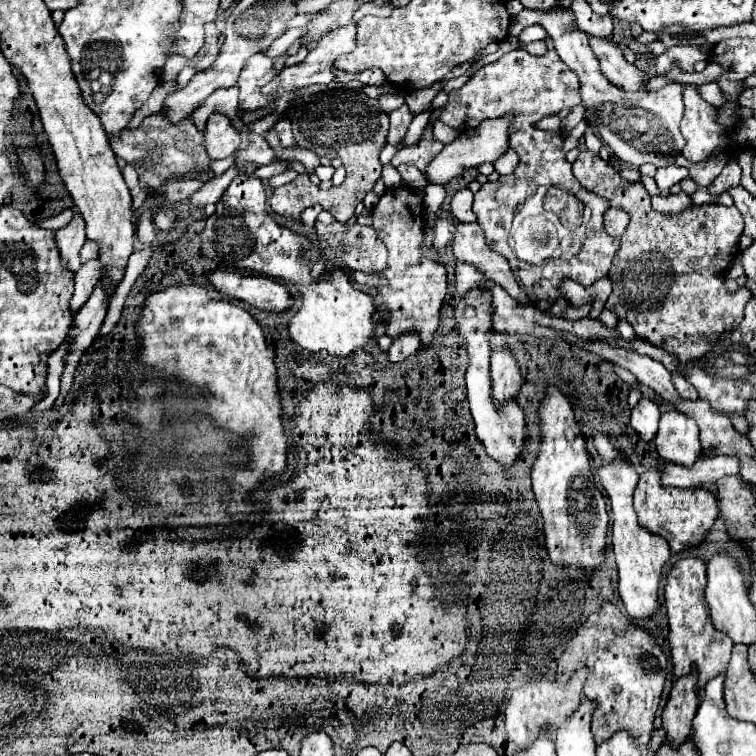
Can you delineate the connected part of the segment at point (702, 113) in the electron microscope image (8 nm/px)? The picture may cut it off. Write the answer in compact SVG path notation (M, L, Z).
M687 85L683 91L685 113L681 119L681 133L687 139L683 157L699 163L713 155L715 147L733 143L731 131L717 123L717 109L701 99L695 85Z

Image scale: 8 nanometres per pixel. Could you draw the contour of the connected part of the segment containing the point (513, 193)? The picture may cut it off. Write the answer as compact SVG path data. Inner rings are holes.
M555 49L547 51L541 57L533 57L525 51L511 51L511 53L505 53L499 61L479 69L461 89L451 91L449 101L445 103L445 107L439 115L439 121L443 121L445 125L449 125L453 129L461 129L461 131L477 129L481 125L481 121L485 121L485 119L513 115L513 121L509 125L509 147L513 147L513 151L519 155L519 165L515 167L515 171L511 175L501 177L499 183L481 185L481 189L475 193L473 213L477 215L477 223L483 229L489 247L495 253L503 255L509 261L509 265L513 267L513 271L535 271L537 275L541 273L541 281L535 281L533 285L521 283L521 287L525 287L525 291L533 291L533 287L537 287L537 283L539 283L539 287L541 287L539 295L531 295L535 307L539 311L547 311L557 299L565 299L569 307L563 317L569 321L587 317L591 311L591 305L593 305L593 297L589 297L585 305L573 307L573 303L559 291L559 285L565 279L571 279L575 283L581 283L583 287L589 287L589 283L595 283L597 279L607 277L613 257L621 245L620 239L611 237L603 229L603 215L605 215L605 209L609 209L607 201L595 193L589 193L573 177L571 163L567 161L565 151L563 151L563 141L565 141L563 133L535 129L535 123L539 119L547 117L549 109L575 107L579 103L581 103L581 95L577 91L577 75L559 59ZM549 267L553 267L553 279L547 279Z

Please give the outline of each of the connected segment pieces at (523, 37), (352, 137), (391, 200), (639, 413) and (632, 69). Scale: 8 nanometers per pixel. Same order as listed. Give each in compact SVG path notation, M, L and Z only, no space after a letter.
M537 25L527 27L527 29L521 31L521 35L519 35L519 41L523 41L523 43L531 43L531 41L545 41L545 39L547 39L547 33L543 31L543 27L537 27Z
M333 87L319 95L305 97L293 113L291 127L299 147L307 147L319 157L339 157L343 161L343 167L347 169L347 177L343 185L321 191L306 173L299 174L293 183L277 187L273 191L273 195L269 197L269 207L277 215L299 221L301 213L307 207L321 205L337 221L347 221L349 217L353 217L357 203L363 201L363 197L373 189L373 185L381 177L379 153L387 145L389 115L379 107L377 99L369 99L363 91Z
M389 189L373 209L373 229L389 251L389 269L381 275L389 281L389 287L379 289L391 315L385 335L397 339L405 333L415 333L421 339L421 347L429 347L439 327L439 313L447 295L447 271L441 263L425 259L421 253L423 241L423 199L411 189Z
M641 399L639 405L631 411L631 427L641 441L653 441L659 425L659 415L659 407L649 399Z
M589 37L589 45L591 51L597 55L599 63L601 63L601 71L603 75L617 87L625 89L625 91L645 91L641 87L641 81L645 81L645 73L639 71L633 63L627 63L621 49L603 37Z

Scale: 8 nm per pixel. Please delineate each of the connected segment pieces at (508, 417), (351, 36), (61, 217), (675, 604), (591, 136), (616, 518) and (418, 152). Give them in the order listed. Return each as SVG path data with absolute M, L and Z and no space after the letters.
M473 289L467 293L465 299L459 299L459 305L455 307L455 319L459 323L459 339L465 345L469 353L469 367L467 367L467 399L469 409L475 421L475 431L479 441L485 445L485 451L491 459L495 459L501 465L515 465L515 461L521 457L527 441L527 429L525 429L525 413L523 409L511 401L505 403L505 407L497 409L491 399L491 379L489 379L489 355L491 355L491 319L489 319L489 299L491 293L483 289Z
M349 23L347 27L341 27L341 29L335 29L331 31L329 35L325 35L315 49L309 51L307 59L301 63L301 65L295 65L295 67L287 67L281 75L277 75L273 81L269 81L265 87L263 87L263 93L271 93L271 91L277 91L277 97L271 101L271 109L275 115L281 115L287 107L287 99L291 99L291 95L295 95L297 89L301 89L303 85L313 85L313 83L331 83L335 73L333 73L333 63L339 55L343 53L351 53L355 49L355 31L357 31L357 25L355 23Z
M65 209L65 211L59 213L59 215L53 215L53 217L35 221L35 225L45 227L45 229L51 229L51 231L59 231L61 227L65 227L65 225L71 221L71 217L73 217L73 209Z
M695 557L681 559L669 571L667 587L665 587L673 681L677 681L683 675L691 675L691 671L697 671L697 691L703 689L705 683L713 679L713 675L725 673L725 667L731 657L731 647L733 647L733 641L725 633L717 631L711 623L709 607L705 603L705 587L707 587L705 563Z
M587 127L585 129L585 147L589 149L589 151L593 151L593 153L599 153L599 149L601 149L601 139L595 135L595 131L591 129L591 127Z
M621 455L619 463L603 463L599 467L599 475L603 481L603 487L611 499L611 511L613 511L613 553L617 559L617 571L619 571L619 597L633 619L653 619L659 603L657 603L657 591L661 581L661 571L665 563L669 561L669 545L659 535L653 535L645 531L637 523L637 515L633 509L633 491L637 487L639 475L637 471L627 463L627 459Z
M425 127L421 139L415 145L403 147L401 151L395 153L395 157L391 159L391 165L401 165L401 163L409 163L413 167L417 167L419 171L425 171L427 165L431 163L431 159L443 149L443 143L437 141L433 137L433 127Z

